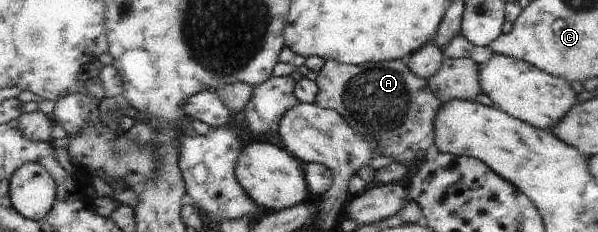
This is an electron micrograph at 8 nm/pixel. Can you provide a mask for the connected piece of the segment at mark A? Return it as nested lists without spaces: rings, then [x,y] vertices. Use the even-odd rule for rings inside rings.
[[[326,60],[316,77],[319,107],[339,112],[359,135],[375,143],[377,157],[389,156],[409,168],[421,163],[433,148],[433,125],[440,101],[426,80],[410,71],[401,60],[365,62],[361,65]]]

